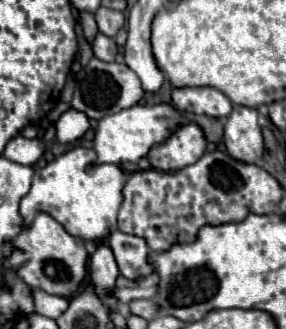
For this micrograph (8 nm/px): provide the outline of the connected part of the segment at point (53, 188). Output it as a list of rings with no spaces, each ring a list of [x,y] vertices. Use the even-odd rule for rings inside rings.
[[[73,147],[49,161],[45,167],[35,169],[31,191],[21,199],[19,213],[25,223],[33,223],[37,213],[49,213],[59,221],[65,231],[81,241],[105,241],[111,227],[117,227],[117,211],[123,203],[123,185],[127,175],[119,165],[95,165],[95,151],[85,147]],[[87,167],[93,167],[91,173]]]

